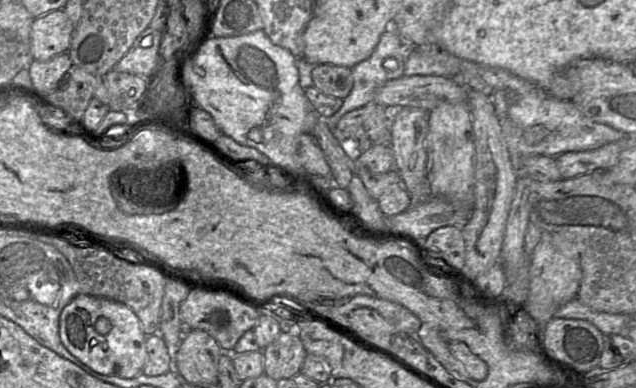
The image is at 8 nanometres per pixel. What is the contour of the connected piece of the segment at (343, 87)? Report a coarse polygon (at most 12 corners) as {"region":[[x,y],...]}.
{"region":[[316,65],[313,87],[342,100],[353,86],[344,66]]}

